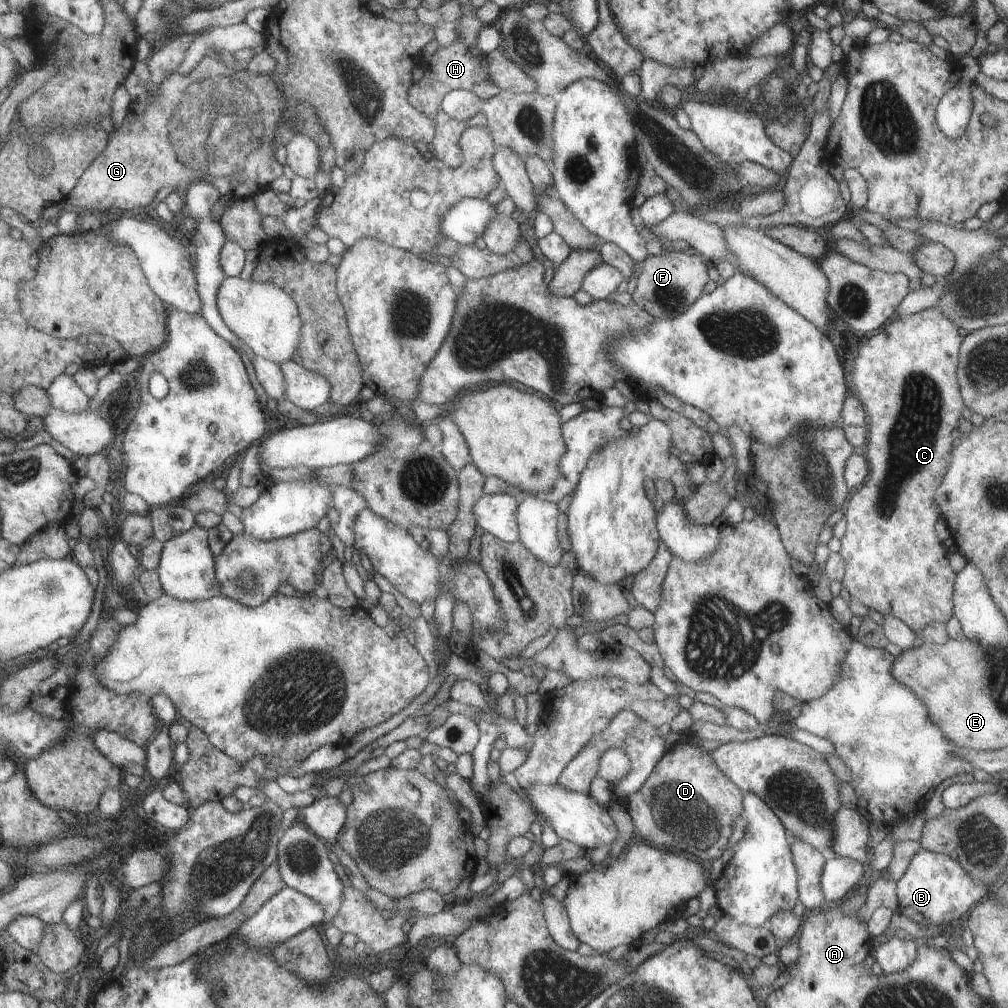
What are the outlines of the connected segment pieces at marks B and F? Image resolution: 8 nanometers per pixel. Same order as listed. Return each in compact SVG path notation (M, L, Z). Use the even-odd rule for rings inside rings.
M921 849L910 860L910 866L897 881L898 909L896 912L906 916L922 927L927 924L954 924L968 910L981 902L996 885L990 882L978 882L972 878L950 856Z
M666 252L660 256L648 256L641 264L642 272L638 276L636 288L632 293L632 299L637 306L646 310L650 316L655 318L672 318L678 314L682 314L687 307L696 302L700 296L703 296L702 290L706 283L710 280L708 269L711 265L706 262L700 254L688 252Z

